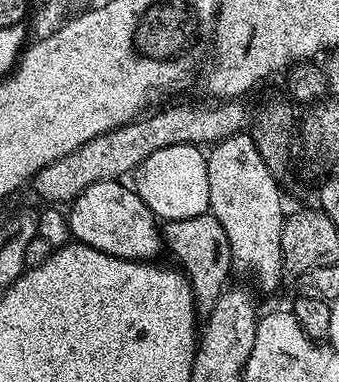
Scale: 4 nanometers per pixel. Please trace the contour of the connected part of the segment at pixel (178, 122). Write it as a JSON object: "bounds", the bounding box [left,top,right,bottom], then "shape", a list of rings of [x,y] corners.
{"bounds":[29,98,249,206],"shape":[[[219,98],[211,103],[215,104],[175,104],[152,116],[144,115],[132,120],[130,124],[123,124],[105,134],[97,134],[97,138],[89,138],[85,146],[77,146],[77,150],[65,154],[65,158],[57,158],[57,162],[42,168],[30,181],[29,188],[43,199],[44,205],[59,206],[74,200],[81,190],[93,186],[93,182],[119,180],[126,172],[134,173],[141,162],[149,158],[149,154],[157,154],[157,150],[165,150],[165,146],[211,146],[248,127],[249,112],[247,114],[242,99]]]}

